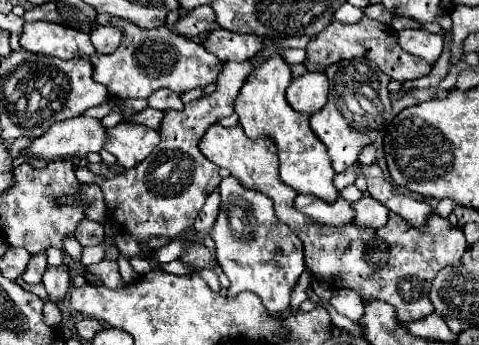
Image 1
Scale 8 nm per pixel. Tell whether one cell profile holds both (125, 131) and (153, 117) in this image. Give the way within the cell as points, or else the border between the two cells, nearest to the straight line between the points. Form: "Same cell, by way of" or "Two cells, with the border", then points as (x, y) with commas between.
Two cells, with the border (129, 120), (130, 122), (137, 123), (137, 125), (144, 125), (153, 128), (154, 130), (159, 130)

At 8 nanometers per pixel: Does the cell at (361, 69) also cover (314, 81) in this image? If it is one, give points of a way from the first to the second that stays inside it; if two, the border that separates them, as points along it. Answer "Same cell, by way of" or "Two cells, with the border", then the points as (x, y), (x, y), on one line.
Two cells, with the border (311, 115), (315, 114), (316, 112), (319, 112), (326, 105), (328, 99), (329, 80), (324, 71)

